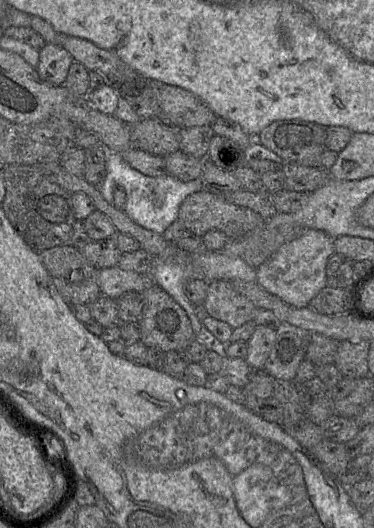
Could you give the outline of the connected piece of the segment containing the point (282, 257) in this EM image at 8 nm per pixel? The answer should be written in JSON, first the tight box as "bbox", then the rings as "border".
{"bbox":[256,230,334,307],"border":[[[306,230],[297,238],[280,245],[256,268],[256,282],[291,306],[308,307],[311,300],[327,286],[326,265],[333,253],[334,238],[321,230]]]}

